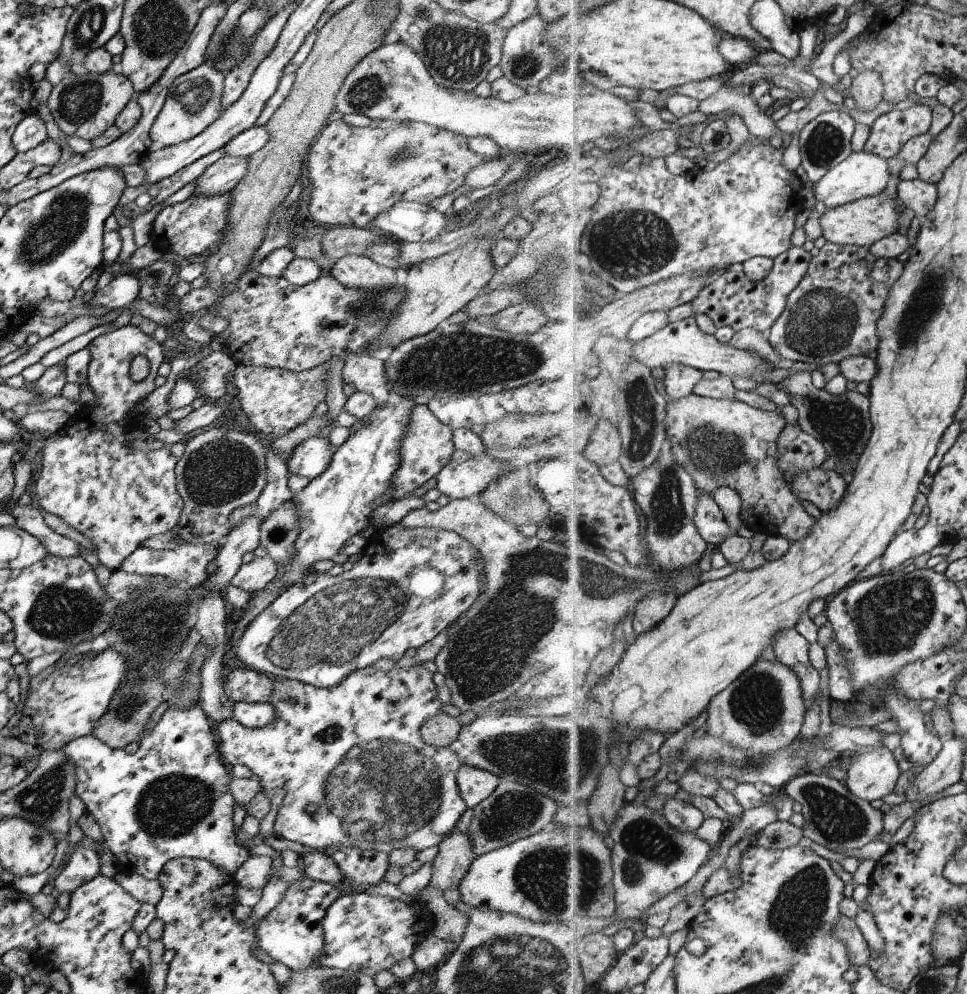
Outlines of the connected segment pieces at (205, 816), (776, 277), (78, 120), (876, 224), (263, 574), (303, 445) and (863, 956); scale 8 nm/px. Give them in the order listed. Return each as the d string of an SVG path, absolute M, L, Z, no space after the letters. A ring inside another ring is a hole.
M163 706L157 713L161 715L159 721L144 735L139 744L138 750L134 754L127 754L123 749L112 749L99 742L92 735L87 735L71 742L68 742L61 750L71 758L75 764L76 787L74 794L81 800L84 810L87 811L97 822L100 828L102 839L109 847L113 856L121 862L121 868L125 870L124 874L139 875L143 879L153 880L161 872L161 867L168 860L177 857L191 857L192 859L208 860L214 867L220 868L225 873L231 874L243 864L243 861L249 856L248 850L236 843L236 832L233 826L232 814L234 807L234 798L229 792L229 781L232 779L229 768L224 764L218 754L216 747L217 740L213 731L213 724L205 716L205 713L198 707L189 707L188 709L172 709Z
M792 246L781 256L774 258L773 270L767 278L760 281L752 281L741 269L734 267L731 272L721 274L693 301L695 314L702 312L703 316L709 316L716 327L730 326L735 332L746 328L765 332L770 330L777 319L787 308L789 295L801 284L808 273L812 256L809 254L809 246Z
M109 69L101 74L68 72L51 87L45 104L59 130L67 137L78 136L90 140L113 125L121 109L135 96L131 82L121 73Z
M896 190L891 198L884 194L859 199L836 207L826 207L825 212L819 216L822 236L830 243L838 245L872 247L882 238L897 231L899 226L899 203Z
M269 555L255 557L237 569L237 572L230 578L229 584L251 595L271 582L276 576L276 571L277 565Z
M319 436L306 438L291 449L286 458L286 468L290 474L305 476L308 480L312 480L328 465L333 454L331 448L327 438Z
M843 915L836 924L834 932L846 944L853 965L865 966L869 964L872 948L855 919Z

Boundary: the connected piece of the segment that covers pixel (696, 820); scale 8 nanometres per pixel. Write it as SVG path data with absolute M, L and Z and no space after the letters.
M681 796L666 799L662 813L670 820L673 826L682 831L694 832L699 830L703 826L703 822L705 822L703 812Z

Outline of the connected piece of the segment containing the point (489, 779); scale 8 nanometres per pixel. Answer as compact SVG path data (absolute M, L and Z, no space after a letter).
M465 763L458 766L455 778L458 792L464 800L466 808L473 808L487 798L500 781L498 776Z

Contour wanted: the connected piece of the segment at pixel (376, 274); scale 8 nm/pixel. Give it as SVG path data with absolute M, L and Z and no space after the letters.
M345 255L338 258L329 270L330 275L344 287L379 289L399 285L395 270L375 264L363 255Z

